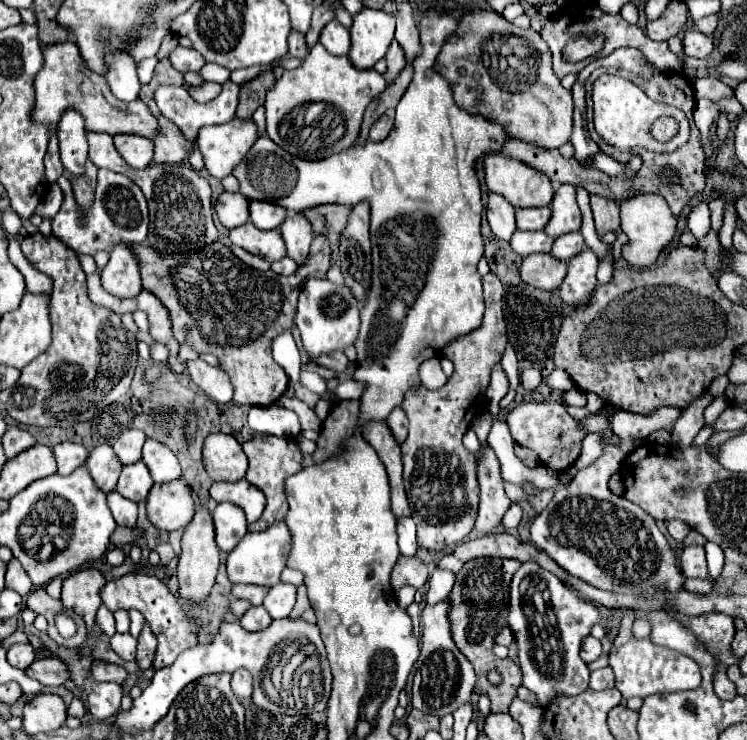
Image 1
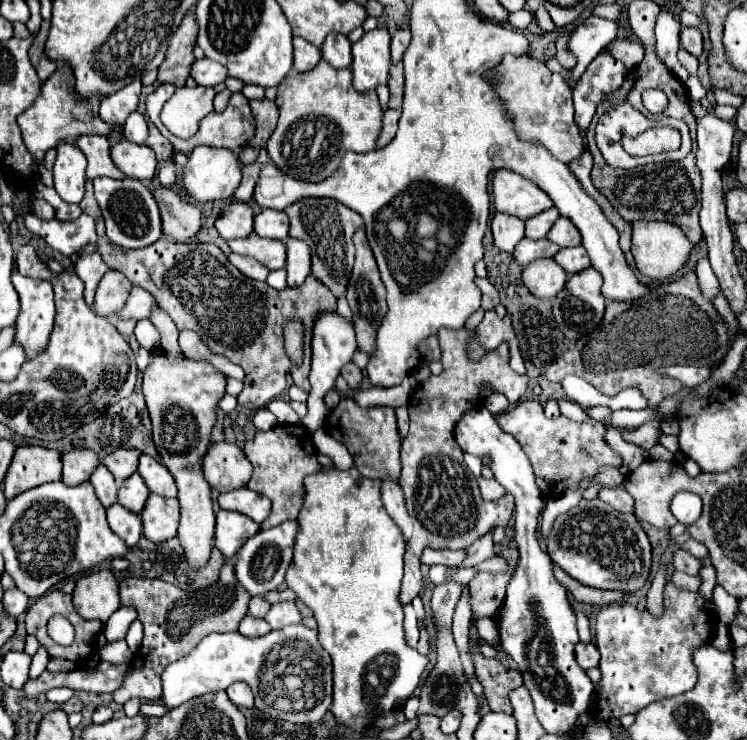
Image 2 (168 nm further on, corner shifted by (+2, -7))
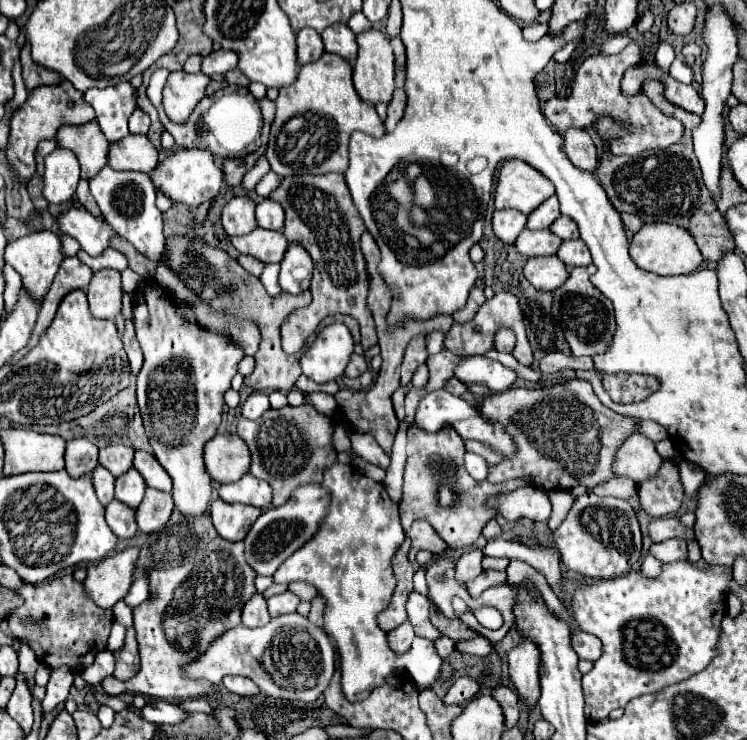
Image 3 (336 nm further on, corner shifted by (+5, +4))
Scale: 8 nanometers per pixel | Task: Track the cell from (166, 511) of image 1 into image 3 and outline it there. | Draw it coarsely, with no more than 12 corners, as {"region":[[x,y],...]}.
{"region":[[147,488],[135,514],[145,534],[169,522],[171,494]]}

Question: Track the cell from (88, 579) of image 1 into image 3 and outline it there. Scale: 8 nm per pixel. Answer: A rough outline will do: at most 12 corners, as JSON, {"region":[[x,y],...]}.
{"region":[[139,548],[87,566],[83,586],[99,608],[129,592]]}

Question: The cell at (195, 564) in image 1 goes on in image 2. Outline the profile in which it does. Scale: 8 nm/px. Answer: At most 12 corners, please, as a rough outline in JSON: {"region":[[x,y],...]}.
{"region":[[160,347],[142,391],[190,567],[214,539],[202,475],[226,375]]}

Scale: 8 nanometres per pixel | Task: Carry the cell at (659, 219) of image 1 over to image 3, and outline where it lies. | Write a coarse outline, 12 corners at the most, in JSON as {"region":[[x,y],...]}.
{"region":[[643,224],[629,254],[661,276],[691,274],[703,262],[679,224]]}

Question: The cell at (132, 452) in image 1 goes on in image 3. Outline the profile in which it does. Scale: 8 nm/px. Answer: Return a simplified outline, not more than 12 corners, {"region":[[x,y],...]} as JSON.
{"region":[[107,446],[99,452],[113,476],[121,476],[133,466],[131,446]]}

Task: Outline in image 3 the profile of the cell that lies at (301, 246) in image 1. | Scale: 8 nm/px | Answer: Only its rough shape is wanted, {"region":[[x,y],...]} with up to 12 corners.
{"region":[[289,244],[279,284],[285,292],[309,288],[313,262],[301,244]]}

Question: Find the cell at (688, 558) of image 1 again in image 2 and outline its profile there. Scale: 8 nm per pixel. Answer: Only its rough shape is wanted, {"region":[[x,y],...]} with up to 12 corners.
{"region":[[682,549],[672,553],[672,567],[698,575],[702,563]]}

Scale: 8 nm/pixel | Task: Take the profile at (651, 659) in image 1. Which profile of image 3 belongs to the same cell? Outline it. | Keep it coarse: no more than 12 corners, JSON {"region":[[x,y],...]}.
{"region":[[685,560],[655,580],[581,586],[603,642],[585,716],[691,678],[715,658],[731,572]]}

